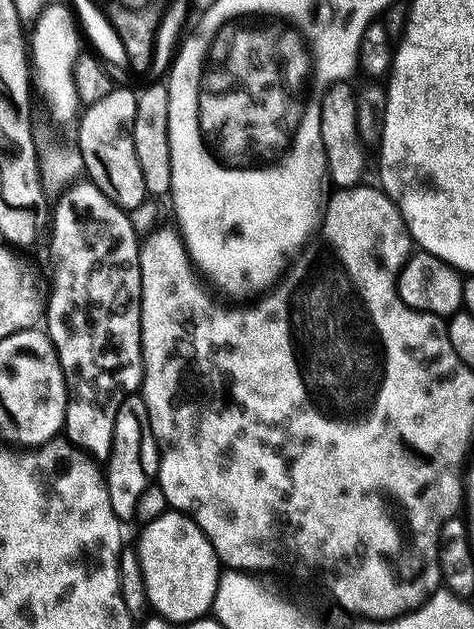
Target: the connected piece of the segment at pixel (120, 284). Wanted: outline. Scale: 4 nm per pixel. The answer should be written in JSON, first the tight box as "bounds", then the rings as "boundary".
{"bounds":[43,180,145,460],"boundary":[[[77,180],[73,182],[72,185],[66,186],[63,190],[60,191],[59,197],[61,199],[58,200],[57,203],[52,203],[51,206],[51,214],[53,210],[53,231],[49,234],[49,258],[53,261],[53,275],[49,278],[49,298],[47,294],[47,301],[43,306],[43,329],[46,334],[48,334],[49,339],[51,340],[51,344],[55,348],[55,352],[59,358],[59,364],[61,365],[61,372],[65,377],[65,388],[69,394],[69,402],[65,406],[65,424],[63,427],[63,434],[69,442],[73,444],[78,450],[88,452],[94,459],[105,460],[108,459],[109,449],[111,448],[111,444],[113,443],[113,433],[115,432],[115,416],[119,412],[119,408],[121,407],[121,401],[125,399],[126,394],[131,394],[141,389],[141,380],[145,376],[145,368],[141,365],[141,269],[139,268],[139,256],[141,255],[141,248],[139,245],[139,232],[133,226],[133,219],[130,217],[126,211],[122,210],[121,207],[117,206],[111,200],[107,200],[107,196],[103,196],[103,192],[94,182],[90,182],[88,180]]]}

